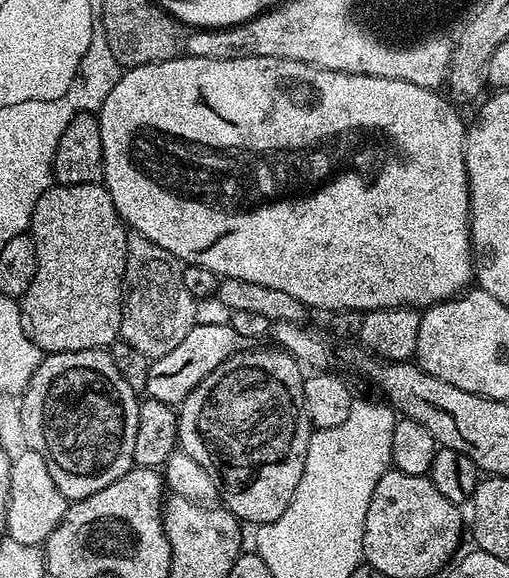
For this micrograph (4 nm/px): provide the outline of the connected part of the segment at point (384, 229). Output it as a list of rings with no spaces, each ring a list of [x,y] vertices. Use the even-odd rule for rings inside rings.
[[[180,55],[169,59],[167,62],[151,62],[145,66],[133,66],[120,76],[119,81],[105,95],[105,103],[98,109],[99,126],[101,127],[101,147],[103,148],[103,180],[102,184],[107,186],[109,195],[119,212],[119,218],[124,226],[130,227],[145,239],[157,243],[157,247],[165,247],[184,265],[196,265],[208,268],[209,271],[218,274],[220,278],[232,277],[233,279],[245,279],[248,283],[261,283],[261,287],[277,287],[277,291],[286,291],[301,299],[301,303],[315,309],[327,309],[326,311],[338,311],[341,309],[392,309],[393,307],[430,307],[450,301],[452,297],[459,296],[472,284],[473,281],[473,254],[471,252],[471,196],[467,186],[467,164],[465,163],[464,148],[467,143],[465,132],[465,121],[459,118],[459,113],[454,109],[446,96],[438,97],[440,94],[434,89],[417,87],[417,83],[405,83],[401,79],[381,79],[373,75],[353,75],[352,73],[334,73],[328,69],[320,73],[311,73],[311,65],[300,61],[289,59],[273,59],[272,57],[246,57],[245,59],[197,59]],[[287,69],[303,69],[307,73],[307,81],[315,77],[315,89],[319,89],[319,101],[315,101],[315,109],[299,109],[299,105],[287,105],[283,97],[275,97],[275,89],[279,89],[279,73],[287,73]]]

